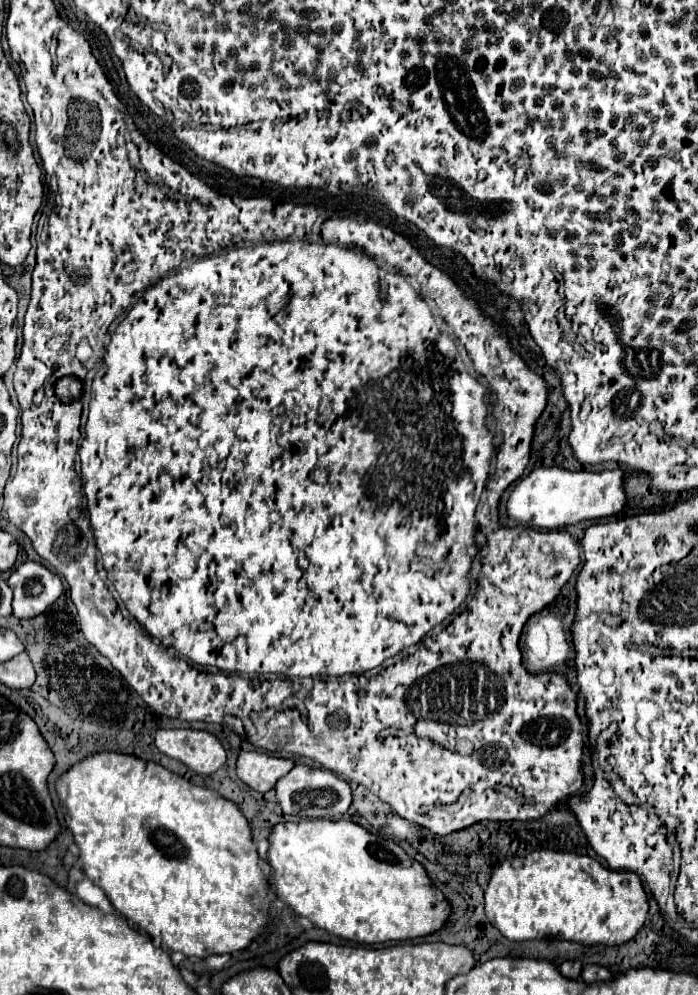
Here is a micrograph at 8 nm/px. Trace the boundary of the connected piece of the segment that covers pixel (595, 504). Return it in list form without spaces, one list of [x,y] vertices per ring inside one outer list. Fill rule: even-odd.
[[[535,468],[527,478],[523,478],[511,492],[505,508],[509,520],[539,528],[539,530],[557,530],[569,524],[583,520],[605,518],[621,512],[625,506],[623,490],[623,472],[605,470],[605,472],[571,472],[565,468]]]

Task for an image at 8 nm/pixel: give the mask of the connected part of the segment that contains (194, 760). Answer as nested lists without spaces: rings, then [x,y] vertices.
[[[157,730],[155,746],[201,776],[211,776],[225,764],[219,738],[205,730]]]

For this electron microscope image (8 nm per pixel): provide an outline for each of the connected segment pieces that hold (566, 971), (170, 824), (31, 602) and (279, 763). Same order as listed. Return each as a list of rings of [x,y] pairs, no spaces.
[[[567,960],[561,967],[560,972],[567,978],[578,979],[581,975],[583,964],[580,960]]]
[[[99,752],[99,754],[91,754],[83,760],[79,760],[77,764],[73,764],[67,772],[63,772],[57,778],[55,790],[57,790],[57,794],[61,794],[61,798],[65,798],[65,808],[67,808],[65,822],[79,848],[79,860],[83,862],[85,876],[105,892],[105,896],[109,898],[109,902],[113,904],[113,908],[119,914],[123,914],[125,918],[139,924],[149,936],[161,938],[169,950],[179,950],[187,956],[205,958],[209,954],[225,954],[225,952],[233,952],[233,950],[243,950],[249,946],[249,942],[253,938],[257,938],[263,932],[263,928],[269,920],[269,900],[267,900],[267,892],[265,892],[265,878],[257,864],[259,856],[257,856],[257,848],[253,846],[253,840],[251,840],[249,824],[247,824],[245,816],[241,814],[241,810],[231,800],[219,796],[217,792],[213,792],[209,788],[201,788],[201,786],[187,782],[179,774],[173,774],[171,770],[163,768],[161,764],[145,762],[137,756],[119,754],[119,752]]]
[[[31,560],[15,568],[7,582],[13,590],[13,616],[21,620],[43,614],[63,594],[61,578]]]
[[[241,752],[237,758],[237,776],[257,792],[271,790],[291,768],[293,760],[265,752]]]

